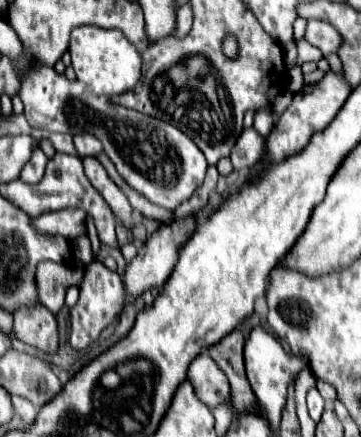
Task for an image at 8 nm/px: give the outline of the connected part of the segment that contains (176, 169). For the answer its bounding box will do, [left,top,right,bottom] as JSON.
[19,66,205,212]

